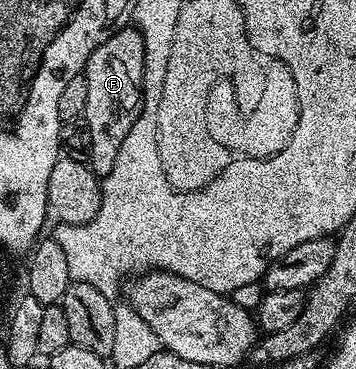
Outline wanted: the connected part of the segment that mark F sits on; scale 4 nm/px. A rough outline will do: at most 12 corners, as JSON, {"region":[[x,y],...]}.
{"region":[[124,27],[89,55],[89,166],[113,171],[143,105],[145,43]]}

